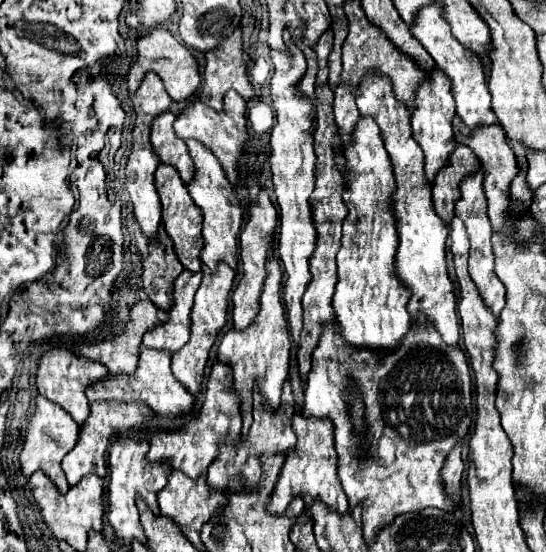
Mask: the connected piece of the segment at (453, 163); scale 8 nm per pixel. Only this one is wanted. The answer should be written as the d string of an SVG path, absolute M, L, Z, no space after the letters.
M462 144L448 156L446 166L442 166L432 182L432 196L434 196L434 210L436 214L450 224L454 218L454 204L460 196L460 182L464 176L472 174L478 166L478 158L474 152Z

